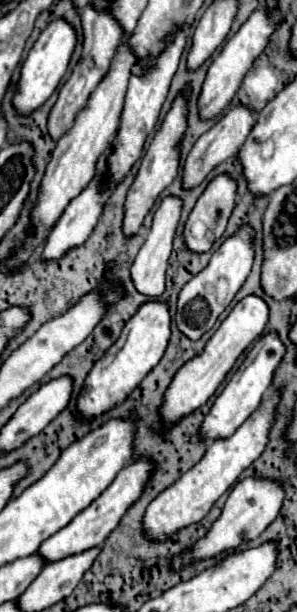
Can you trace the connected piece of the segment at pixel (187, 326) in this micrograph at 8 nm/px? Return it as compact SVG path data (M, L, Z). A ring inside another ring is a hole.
M242 226L240 232L236 232L232 238L222 242L222 246L212 254L208 266L198 272L178 294L176 302L176 316L174 324L180 330L180 334L188 336L190 340L200 340L202 334L214 328L218 316L228 308L236 292L242 288L244 280L250 274L252 260L254 260L254 250L252 250L252 238L254 230L250 226Z

